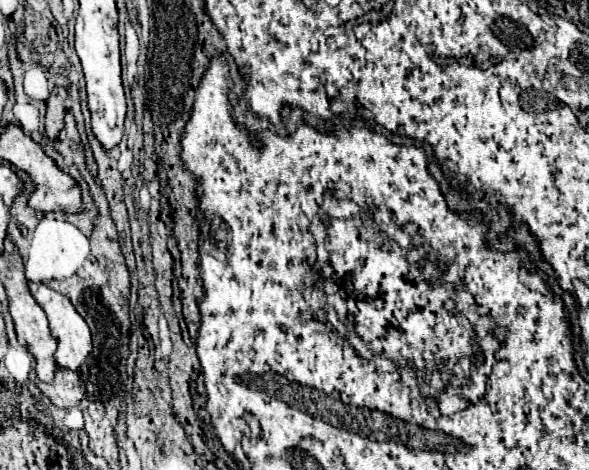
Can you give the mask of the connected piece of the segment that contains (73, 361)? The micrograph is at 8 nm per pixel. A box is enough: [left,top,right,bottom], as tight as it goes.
[30,282,92,370]

